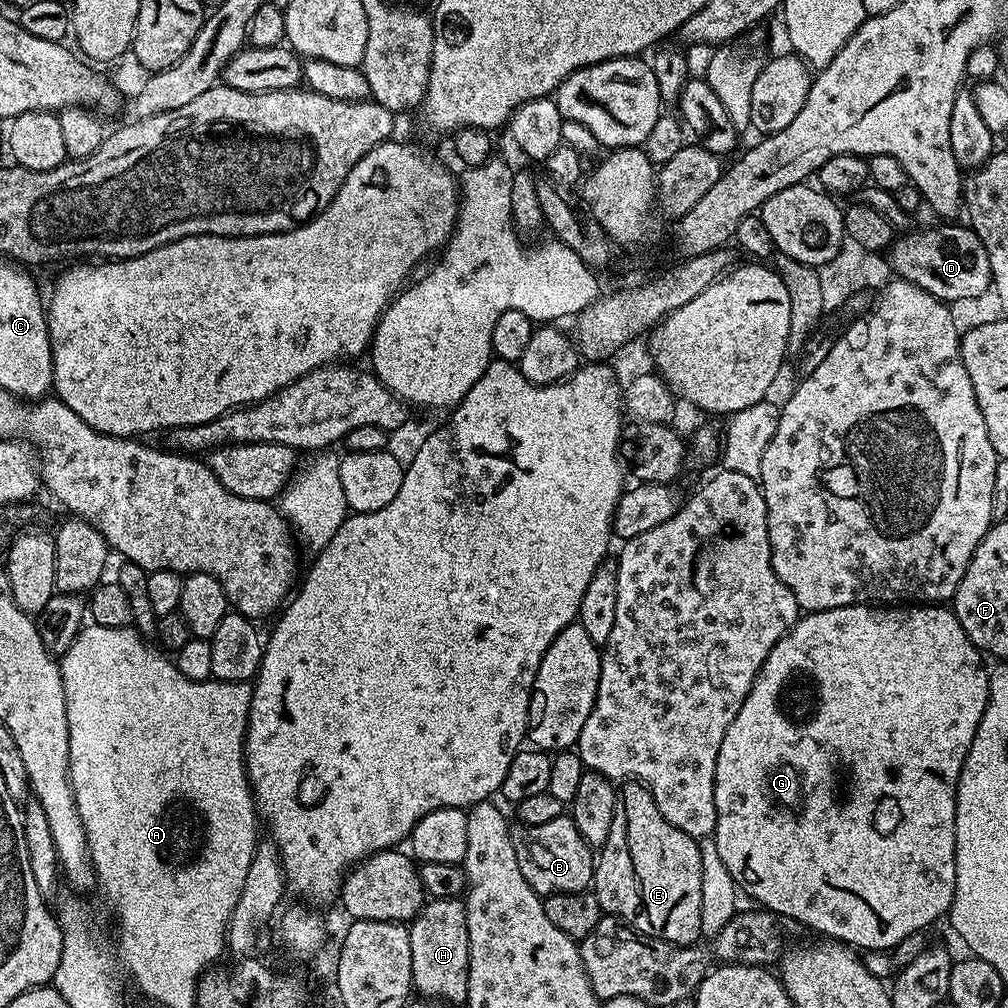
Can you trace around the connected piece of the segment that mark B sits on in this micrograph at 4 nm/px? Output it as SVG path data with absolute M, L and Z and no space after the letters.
M565 814L554 818L554 822L546 822L542 826L516 826L512 830L514 850L518 854L518 866L522 870L522 878L530 882L532 889L541 898L553 896L555 892L583 892L592 883L594 871L594 852L588 843L578 834L578 826L574 826L571 815Z

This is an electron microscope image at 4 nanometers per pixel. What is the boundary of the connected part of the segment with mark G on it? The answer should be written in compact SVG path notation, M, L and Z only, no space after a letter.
M932 602L932 603L929 603L929 604L928 604L928 605L927 605L927 606L869 606L869 605L867 605L867 604L851 604L851 605L850 605L850 606L842 606L842 607L841 607L841 608L835 608L835 609L834 609L834 610L822 610L822 611L821 611L821 612L810 612L810 613L807 613L807 614L804 614L804 615L801 615L801 617L800 617L800 619L799 619L799 620L797 620L797 621L796 621L796 624L795 624L795 625L794 625L794 627L793 627L793 628L792 628L792 629L791 629L791 630L790 630L790 631L789 631L789 632L787 632L787 633L786 633L786 635L784 635L784 637L782 637L782 639L780 639L780 640L779 640L779 642L778 642L778 643L777 643L777 644L776 644L776 645L775 645L775 646L774 646L774 650L770 650L770 654L769 654L769 655L768 655L768 657L767 657L767 658L766 658L766 662L762 662L762 670L758 670L758 674L757 674L757 675L756 675L756 677L755 677L755 678L754 678L754 686L753 686L753 687L752 687L752 689L751 689L751 690L750 690L750 694L746 694L746 702L742 702L742 710L738 710L738 714L737 714L737 715L736 715L736 717L735 717L735 718L734 718L734 722L730 722L730 730L726 730L726 738L722 738L722 750L718 750L718 766L717 766L717 767L716 767L716 777L715 777L715 778L714 778L714 806L715 806L715 807L716 807L716 830L715 830L715 833L714 833L714 839L715 839L715 841L716 841L716 845L717 845L717 846L718 846L718 855L720 855L720 856L721 856L721 858L722 858L722 862L726 862L726 870L730 870L730 878L734 878L734 882L735 882L735 883L736 883L736 887L737 887L737 889L739 889L739 891L740 891L740 892L741 892L741 893L743 893L743 895L744 895L744 892L745 892L745 894L746 894L746 895L748 895L748 896L753 896L753 898L754 898L754 899L756 899L756 900L757 900L757 902L758 902L758 903L760 903L760 904L757 904L757 905L759 905L759 907L760 907L760 908L761 908L761 909L764 909L764 910L767 910L767 911L770 911L770 912L775 912L775 913L776 913L776 915L777 915L777 916L779 916L779 917L781 917L781 918L783 918L783 919L784 919L784 920L785 920L785 921L788 921L788 920L797 920L797 922L798 922L798 923L800 923L800 924L805 924L805 926L806 926L806 927L808 927L808 928L813 928L813 930L814 930L814 931L816 931L816 932L821 932L821 934L822 934L822 935L821 935L821 937L824 937L824 938L827 938L827 939L829 939L829 940L838 940L838 941L840 941L840 943L841 943L841 944L846 944L846 945L849 945L849 946L851 946L851 947L852 947L852 948L853 948L853 949L856 949L856 950L891 950L891 949L893 949L893 948L895 948L895 947L896 947L896 944L897 944L897 943L898 943L898 942L902 942L902 938L910 938L910 934L914 934L914 933L915 933L915 932L924 932L924 931L925 931L925 930L928 930L928 927L930 927L930 926L931 926L931 924L932 924L932 923L934 923L934 922L935 922L935 920L936 920L936 919L938 919L938 918L939 918L939 916L940 916L940 919L941 919L941 917L943 917L943 916L944 916L944 915L945 915L945 913L947 913L947 911L948 911L948 909L949 909L949 908L951 908L951 906L952 906L952 899L953 899L953 898L954 898L954 894L955 894L955 893L956 893L956 787L957 787L957 786L958 786L958 782L959 782L959 781L960 781L960 775L961 775L961 774L962 774L962 766L963 766L963 765L964 765L964 763L965 763L965 762L966 762L966 754L967 754L967 753L968 753L968 751L969 751L969 750L970 750L970 742L974 742L974 734L975 734L975 733L976 733L976 731L977 731L977 730L978 730L978 722L979 722L979 721L980 721L980 719L981 719L981 718L982 718L982 714L983 714L983 713L984 713L984 711L985 711L985 710L986 710L986 706L987 706L987 705L988 705L988 677L989 677L989 675L990 675L990 672L989 672L989 669L988 669L988 668L987 668L987 667L986 667L986 668L985 668L985 669L984 669L984 664L983 664L983 662L982 662L982 661L980 661L980 659L982 659L982 653L981 653L981 651L980 651L980 649L978 649L978 648L976 648L976 647L974 647L974 645L972 645L972 643L971 643L971 642L970 642L970 638L966 638L966 630L962 630L962 626L961 626L961 625L960 625L960 623L959 623L959 622L958 622L958 618L957 618L957 617L956 617L956 616L955 616L955 614L953 614L953 613L952 613L952 609L951 609L951 607L948 607L948 606L941 606L941 605L940 605L940 604L939 604L939 603L936 603L936 602Z

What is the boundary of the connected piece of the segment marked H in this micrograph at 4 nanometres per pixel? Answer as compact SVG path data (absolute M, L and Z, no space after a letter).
M460 898L429 899L419 914L408 924L410 934L410 962L412 963L412 986L421 997L433 1001L445 1000L448 1004L468 1003L468 967L470 950L468 949L468 927L464 900Z

